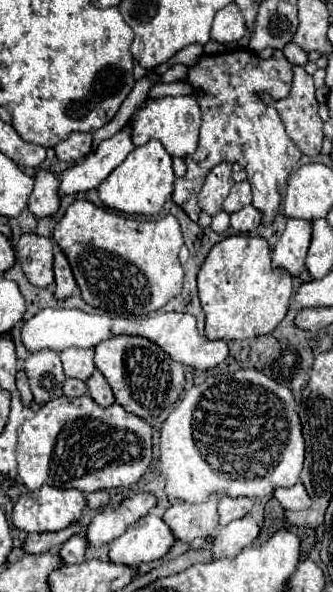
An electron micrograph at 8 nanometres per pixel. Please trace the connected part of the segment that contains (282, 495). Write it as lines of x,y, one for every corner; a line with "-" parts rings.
297,481
293,487
287,489
275,489
273,497
281,503
283,509
291,509
291,511
299,511
299,509
309,509
311,501
309,495
305,491
305,487
301,485
301,481

